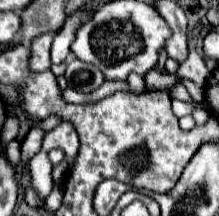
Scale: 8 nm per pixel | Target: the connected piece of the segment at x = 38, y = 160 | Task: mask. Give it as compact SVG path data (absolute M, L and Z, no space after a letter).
M43 138L43 146L41 146L41 152L35 154L31 158L31 172L33 172L33 186L37 188L39 196L41 198L47 198L47 194L51 192L53 188L53 178L51 178L51 170L53 166L49 164L49 158L47 158L47 152L51 148L47 146L45 138Z

